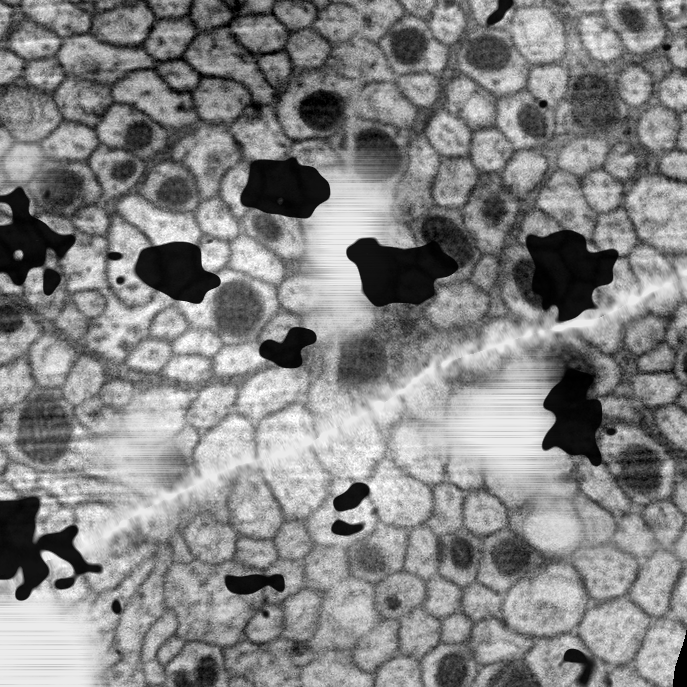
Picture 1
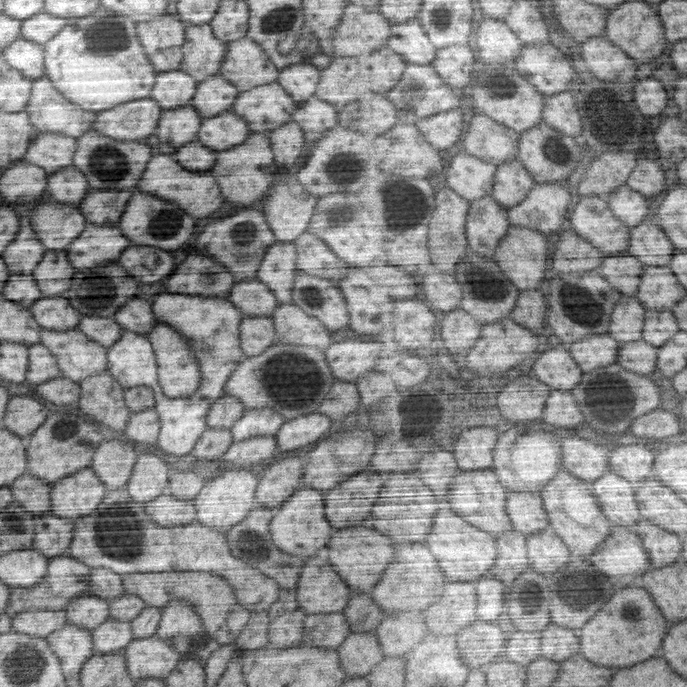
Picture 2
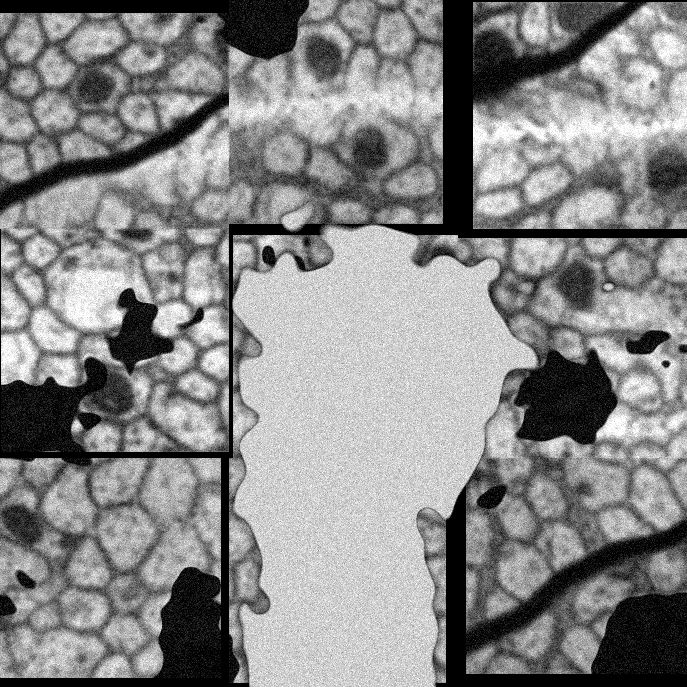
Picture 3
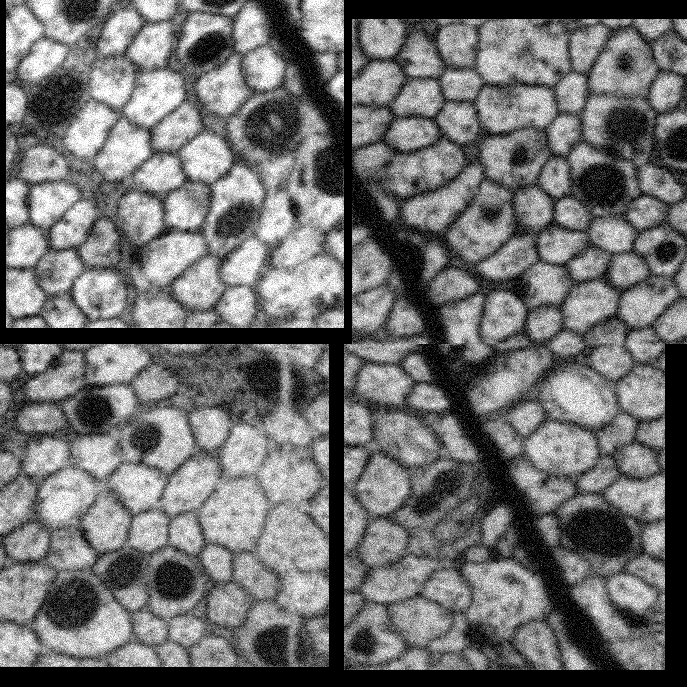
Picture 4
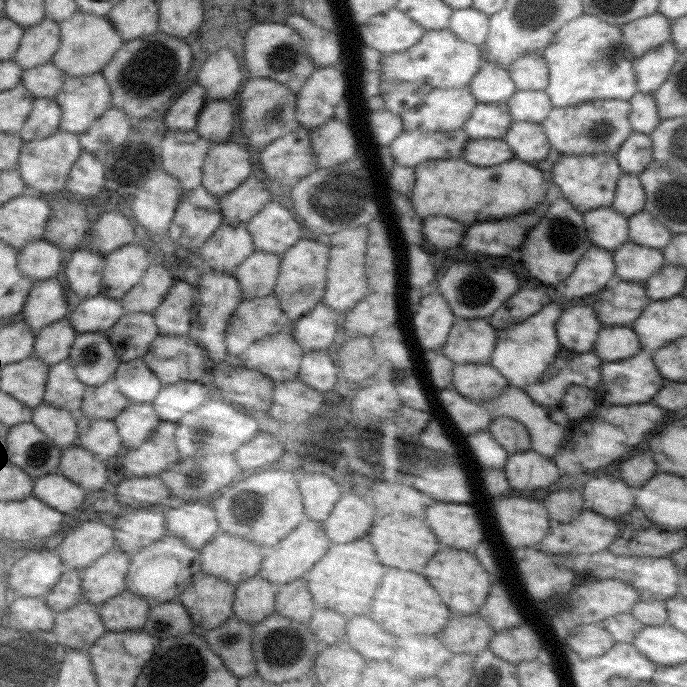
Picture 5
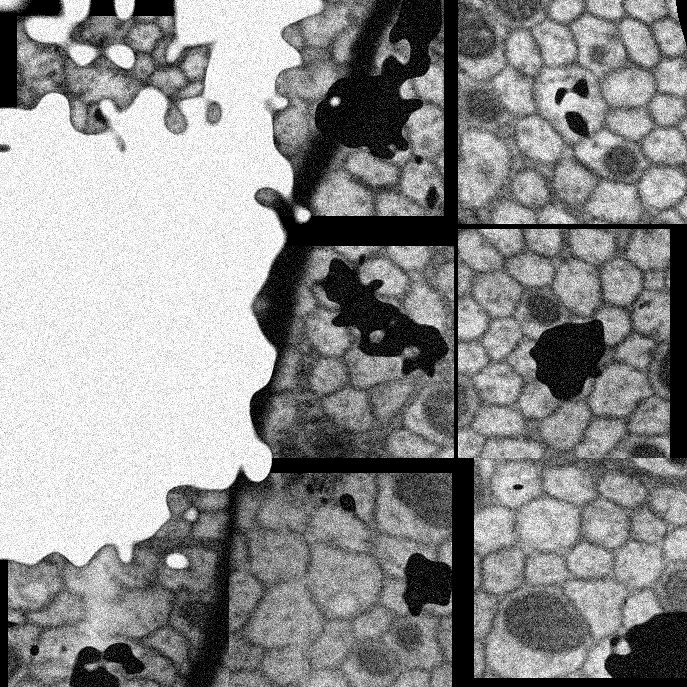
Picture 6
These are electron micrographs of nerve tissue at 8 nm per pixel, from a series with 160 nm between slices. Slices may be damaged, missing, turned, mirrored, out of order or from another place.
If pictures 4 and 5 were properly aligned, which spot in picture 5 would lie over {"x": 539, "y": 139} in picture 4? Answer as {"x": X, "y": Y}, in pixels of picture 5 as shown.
{"x": 614, "y": 151}

